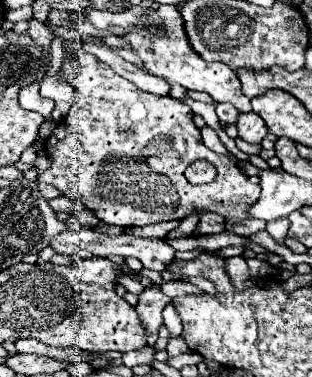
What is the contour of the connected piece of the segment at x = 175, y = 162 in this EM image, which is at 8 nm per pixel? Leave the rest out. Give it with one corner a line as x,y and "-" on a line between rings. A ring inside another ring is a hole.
79,53
63,65
63,71
77,93
77,101
45,141
45,151
53,165
37,175
37,183
57,187
77,205
91,209
103,223
123,229
183,219
191,211
217,211
223,217
243,221
243,209
259,199
261,189
257,183
251,183
251,179
229,157
217,155
203,145
189,105
173,97
159,97
137,89
91,53
-
195,161
207,161
217,169
211,183
191,185
185,179
185,169

